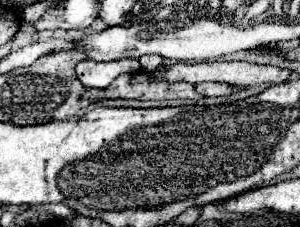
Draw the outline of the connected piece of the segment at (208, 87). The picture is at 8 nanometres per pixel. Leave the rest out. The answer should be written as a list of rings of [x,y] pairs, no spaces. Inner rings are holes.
[[[200,82],[200,84],[194,84],[194,90],[202,96],[226,96],[232,92],[230,86],[220,82]]]

